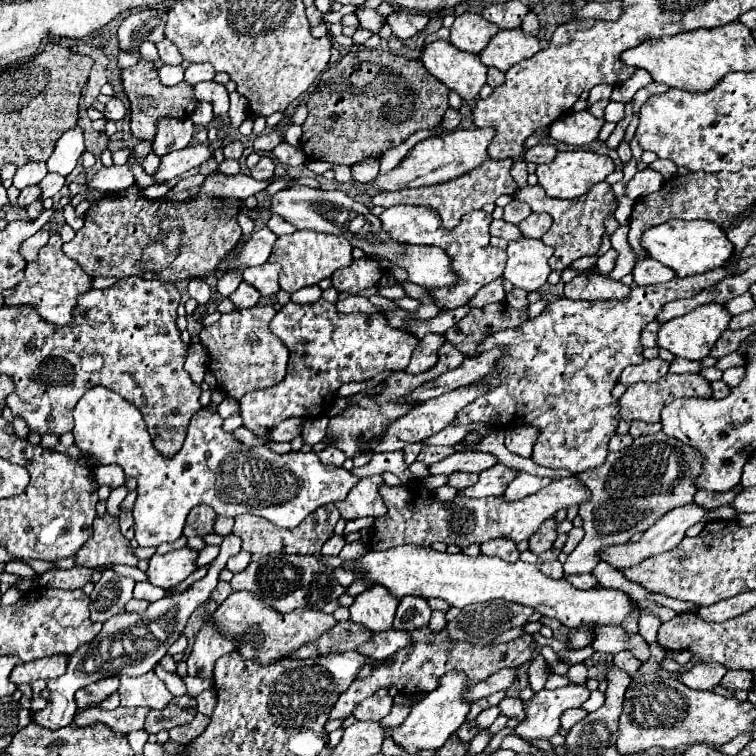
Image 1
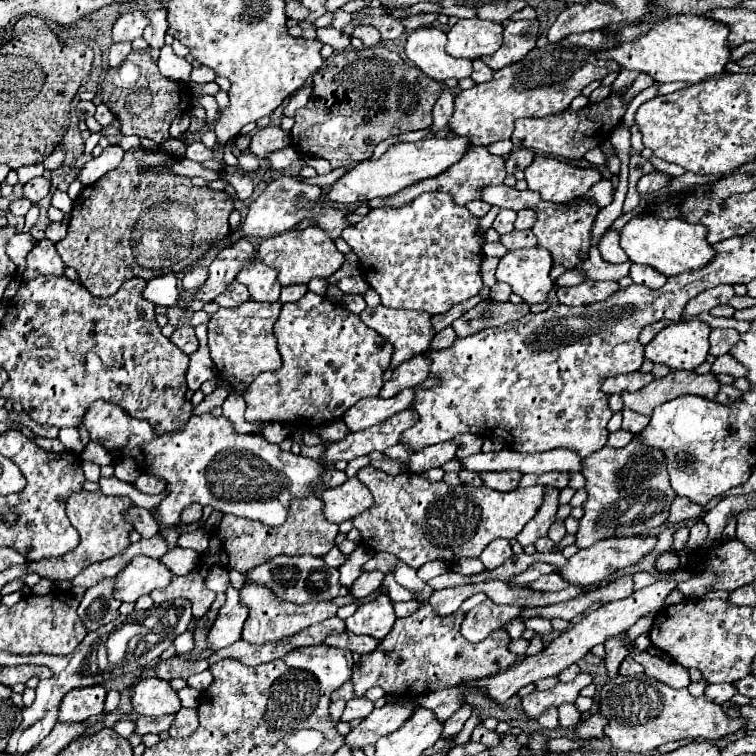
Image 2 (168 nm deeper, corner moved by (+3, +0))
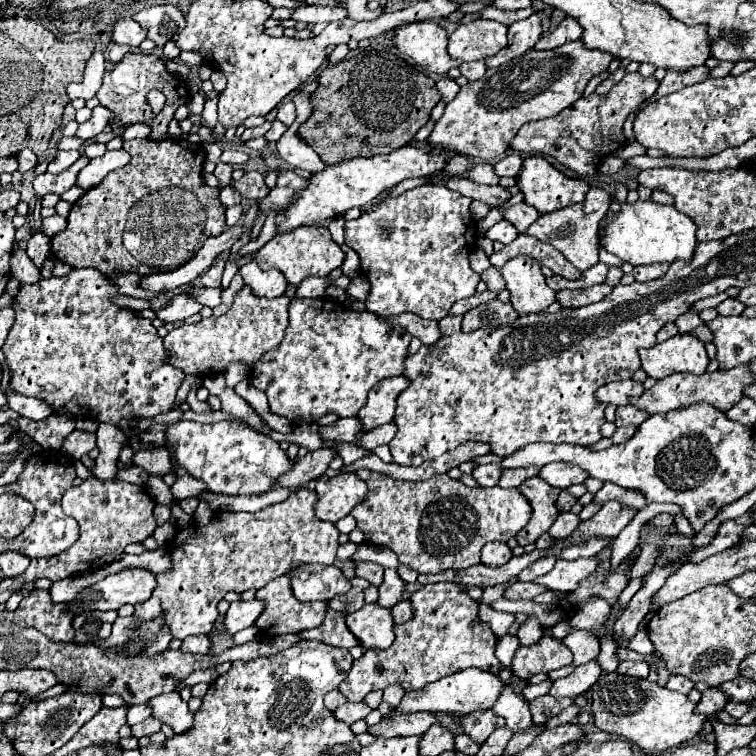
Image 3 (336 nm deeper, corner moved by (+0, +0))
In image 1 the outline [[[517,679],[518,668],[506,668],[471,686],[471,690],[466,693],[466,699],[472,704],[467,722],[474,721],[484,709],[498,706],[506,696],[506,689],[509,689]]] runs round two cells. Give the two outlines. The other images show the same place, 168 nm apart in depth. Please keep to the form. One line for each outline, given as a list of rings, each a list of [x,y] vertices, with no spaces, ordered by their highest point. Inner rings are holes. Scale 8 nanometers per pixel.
[[[518,668],[499,670],[497,673],[484,679],[484,681],[471,686],[471,690],[466,693],[466,699],[473,704],[474,701],[483,699],[483,697],[489,697],[489,695],[493,695],[495,692],[509,689],[517,679]]]
[[[503,690],[493,693],[493,695],[489,695],[489,697],[483,697],[483,699],[474,701],[469,710],[469,715],[467,715],[467,722],[474,721],[477,715],[479,715],[481,711],[484,711],[484,709],[498,706],[505,696],[506,690]]]

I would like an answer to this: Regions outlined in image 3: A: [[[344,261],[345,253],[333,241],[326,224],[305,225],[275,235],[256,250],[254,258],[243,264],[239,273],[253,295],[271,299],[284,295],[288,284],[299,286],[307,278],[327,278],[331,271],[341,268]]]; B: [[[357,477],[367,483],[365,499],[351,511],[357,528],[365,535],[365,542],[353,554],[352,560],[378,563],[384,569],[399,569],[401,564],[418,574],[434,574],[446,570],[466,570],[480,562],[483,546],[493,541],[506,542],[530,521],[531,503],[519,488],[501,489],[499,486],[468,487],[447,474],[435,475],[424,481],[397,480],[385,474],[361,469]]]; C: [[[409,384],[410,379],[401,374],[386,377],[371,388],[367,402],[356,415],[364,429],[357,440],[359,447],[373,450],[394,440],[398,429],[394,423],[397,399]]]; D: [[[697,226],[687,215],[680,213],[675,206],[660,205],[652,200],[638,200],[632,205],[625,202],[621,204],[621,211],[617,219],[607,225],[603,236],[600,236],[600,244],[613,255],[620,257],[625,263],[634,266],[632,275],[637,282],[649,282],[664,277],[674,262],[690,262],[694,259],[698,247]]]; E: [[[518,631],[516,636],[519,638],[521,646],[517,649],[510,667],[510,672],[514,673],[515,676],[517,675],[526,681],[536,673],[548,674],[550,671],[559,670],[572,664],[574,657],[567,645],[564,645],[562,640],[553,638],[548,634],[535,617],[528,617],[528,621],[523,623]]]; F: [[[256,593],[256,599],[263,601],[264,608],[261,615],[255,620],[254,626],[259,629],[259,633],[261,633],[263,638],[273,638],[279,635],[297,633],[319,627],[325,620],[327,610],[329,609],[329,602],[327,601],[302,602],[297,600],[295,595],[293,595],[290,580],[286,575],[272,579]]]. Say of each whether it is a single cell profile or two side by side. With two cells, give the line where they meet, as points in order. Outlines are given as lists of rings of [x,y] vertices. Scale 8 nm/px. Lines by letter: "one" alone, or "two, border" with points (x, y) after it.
A: two, border (254, 258), (264, 269), (276, 268), (283, 275), (287, 284)
B: two, border (365, 542), (387, 546), (402, 563)
C: two, border (393, 421), (379, 424), (364, 431)
D: two, border (669, 264), (667, 262), (656, 262), (634, 266)
E: two, border (545, 629), (539, 640), (529, 646), (521, 646)
F: one

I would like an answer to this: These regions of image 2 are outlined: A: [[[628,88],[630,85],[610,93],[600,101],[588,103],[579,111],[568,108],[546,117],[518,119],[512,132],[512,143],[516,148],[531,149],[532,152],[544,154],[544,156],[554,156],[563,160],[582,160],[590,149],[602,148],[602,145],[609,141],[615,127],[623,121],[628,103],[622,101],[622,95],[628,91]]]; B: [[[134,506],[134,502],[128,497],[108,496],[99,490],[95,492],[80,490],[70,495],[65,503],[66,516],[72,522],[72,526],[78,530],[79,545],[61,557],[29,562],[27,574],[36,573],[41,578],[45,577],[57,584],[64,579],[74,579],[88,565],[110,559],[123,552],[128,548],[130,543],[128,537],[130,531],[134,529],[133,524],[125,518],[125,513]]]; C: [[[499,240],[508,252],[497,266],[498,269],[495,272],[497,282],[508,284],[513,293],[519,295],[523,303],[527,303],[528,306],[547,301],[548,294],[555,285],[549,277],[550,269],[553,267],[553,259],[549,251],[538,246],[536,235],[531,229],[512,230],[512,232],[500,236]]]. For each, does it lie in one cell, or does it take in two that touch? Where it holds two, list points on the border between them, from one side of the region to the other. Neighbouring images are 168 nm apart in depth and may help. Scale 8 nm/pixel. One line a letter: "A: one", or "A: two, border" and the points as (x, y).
A: one
B: one
C: two, border (537, 246), (515, 248), (508, 251)

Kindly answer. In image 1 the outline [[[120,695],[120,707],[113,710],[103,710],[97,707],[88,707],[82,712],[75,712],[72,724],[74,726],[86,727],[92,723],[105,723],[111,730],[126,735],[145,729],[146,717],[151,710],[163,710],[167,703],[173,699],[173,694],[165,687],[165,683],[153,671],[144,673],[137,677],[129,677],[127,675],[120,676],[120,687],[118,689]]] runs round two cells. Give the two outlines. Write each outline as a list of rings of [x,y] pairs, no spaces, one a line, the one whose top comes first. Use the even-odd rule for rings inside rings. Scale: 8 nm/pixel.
[[[153,671],[137,677],[121,675],[118,692],[121,706],[131,708],[144,706],[152,710],[163,710],[174,697]]]
[[[88,707],[82,712],[75,712],[72,724],[74,726],[86,727],[92,723],[105,723],[111,730],[126,735],[145,729],[146,717],[149,707],[117,707],[113,710],[103,710],[97,707]]]

